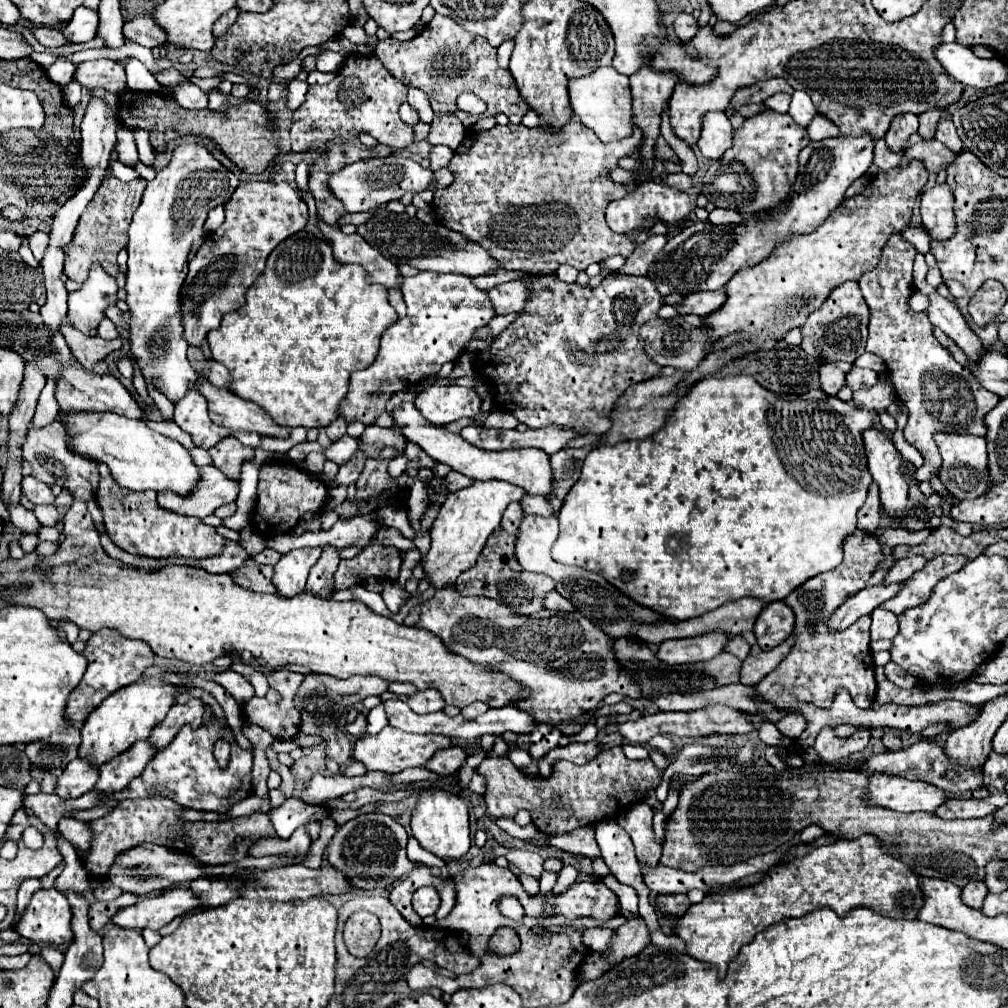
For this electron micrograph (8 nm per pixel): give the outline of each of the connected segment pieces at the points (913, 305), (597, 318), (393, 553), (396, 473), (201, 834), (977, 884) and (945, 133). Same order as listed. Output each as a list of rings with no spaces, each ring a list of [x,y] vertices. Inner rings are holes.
[[[915,292],[912,297],[909,299],[908,304],[910,308],[914,311],[924,311],[929,306],[930,300],[928,296]]]
[[[522,275],[532,283],[532,295],[520,311],[518,319],[510,323],[488,349],[476,353],[476,373],[494,389],[494,407],[510,411],[520,423],[530,429],[556,425],[578,435],[602,435],[612,427],[610,411],[616,399],[632,385],[658,375],[660,367],[644,353],[640,327],[648,319],[656,319],[662,307],[662,295],[648,277],[608,275],[598,287],[564,283],[556,275]]]
[[[378,543],[368,545],[354,559],[342,561],[334,573],[336,591],[350,589],[366,577],[396,579],[402,565],[402,553],[394,547],[384,547]]]
[[[400,455],[400,457],[396,457],[396,459],[392,459],[392,461],[388,463],[388,473],[390,473],[392,477],[400,477],[408,467],[412,467],[412,461],[410,461],[406,455]]]
[[[148,797],[140,801],[120,801],[120,805],[108,815],[98,821],[92,821],[92,849],[84,855],[86,863],[84,869],[98,879],[104,879],[120,851],[126,851],[130,847],[136,847],[140,843],[156,843],[156,845],[166,845],[172,847],[180,853],[192,855],[202,863],[208,865],[220,865],[228,861],[240,861],[246,857],[250,841],[262,837],[262,835],[272,835],[274,827],[270,823],[270,817],[266,813],[252,813],[248,817],[236,817],[228,821],[218,821],[218,823],[208,823],[208,821],[196,821],[196,823],[178,823],[178,813],[182,807],[178,807],[174,801],[166,797]],[[236,835],[246,835],[238,847],[234,847]]]
[[[972,881],[966,887],[962,887],[962,901],[972,909],[980,909],[986,893],[988,893],[988,889],[986,889],[984,881]]]
[[[942,119],[940,121],[938,131],[936,131],[936,139],[940,143],[944,143],[950,151],[956,151],[956,153],[962,151],[962,141],[960,141],[960,137],[956,133],[956,127],[954,127],[954,123],[950,119]]]

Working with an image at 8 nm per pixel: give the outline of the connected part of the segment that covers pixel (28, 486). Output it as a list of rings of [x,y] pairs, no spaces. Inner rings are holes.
[[[24,477],[22,479],[22,493],[32,503],[52,503],[54,495],[46,483],[40,483],[36,477]]]

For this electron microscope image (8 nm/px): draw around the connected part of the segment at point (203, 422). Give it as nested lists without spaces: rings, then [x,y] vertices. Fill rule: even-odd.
[[[194,385],[186,397],[176,403],[176,413],[174,413],[174,423],[186,431],[194,445],[200,449],[210,449],[214,447],[220,439],[224,437],[236,437],[242,445],[256,447],[260,443],[260,435],[252,431],[228,431],[216,423],[210,421],[208,409],[206,409],[206,399],[198,393],[198,387]]]

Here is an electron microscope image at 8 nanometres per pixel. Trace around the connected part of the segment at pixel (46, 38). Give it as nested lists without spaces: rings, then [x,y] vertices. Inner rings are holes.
[[[30,27],[30,31],[38,39],[38,43],[44,45],[44,47],[52,47],[54,49],[54,47],[62,47],[62,45],[68,43],[64,39],[64,35],[58,29],[52,29],[52,27]]]

